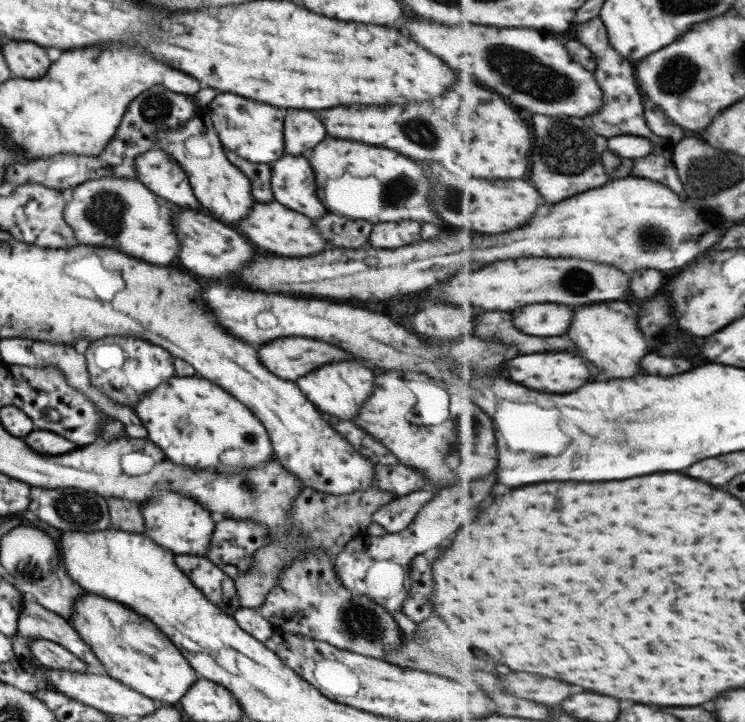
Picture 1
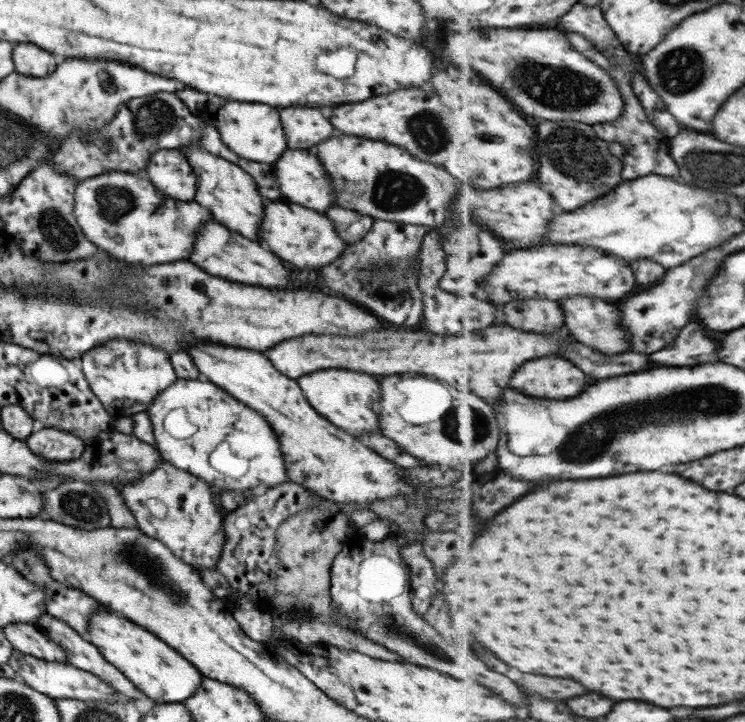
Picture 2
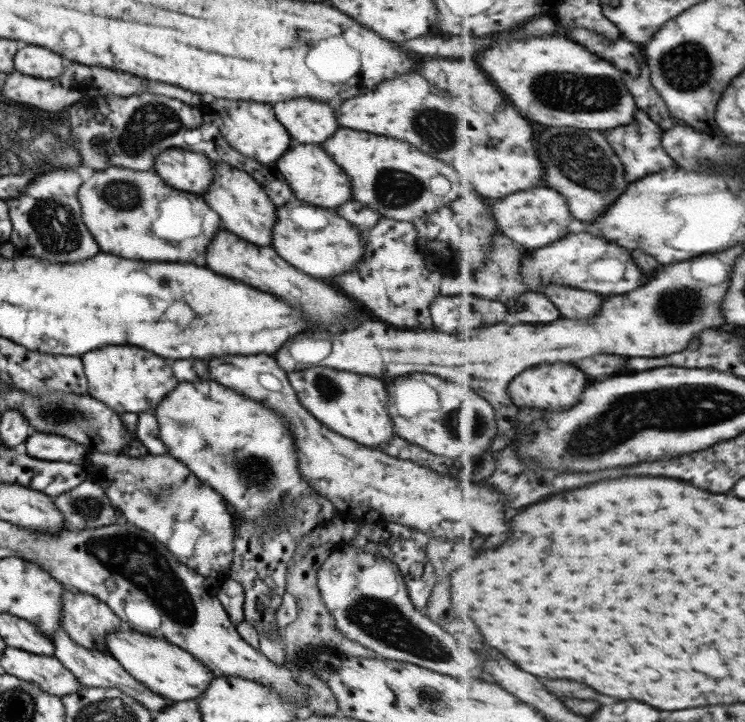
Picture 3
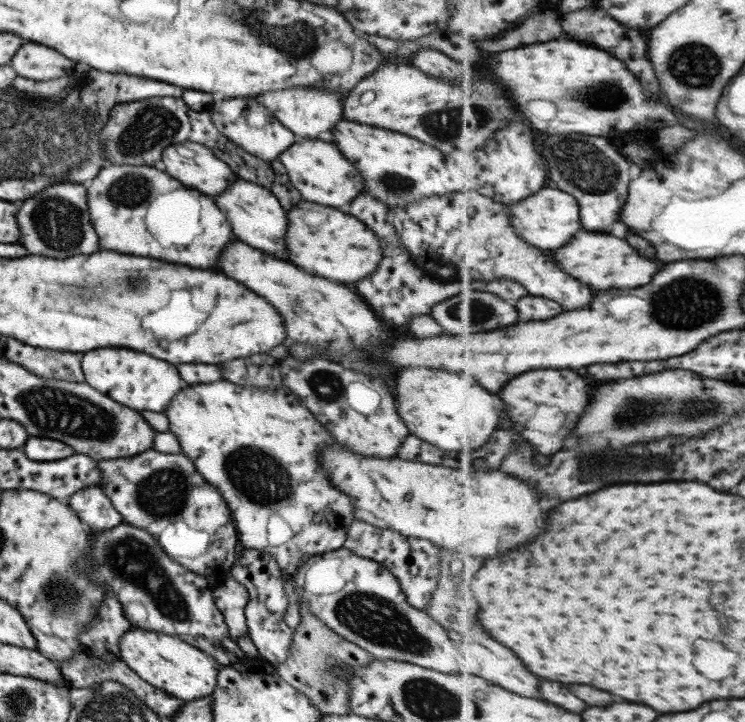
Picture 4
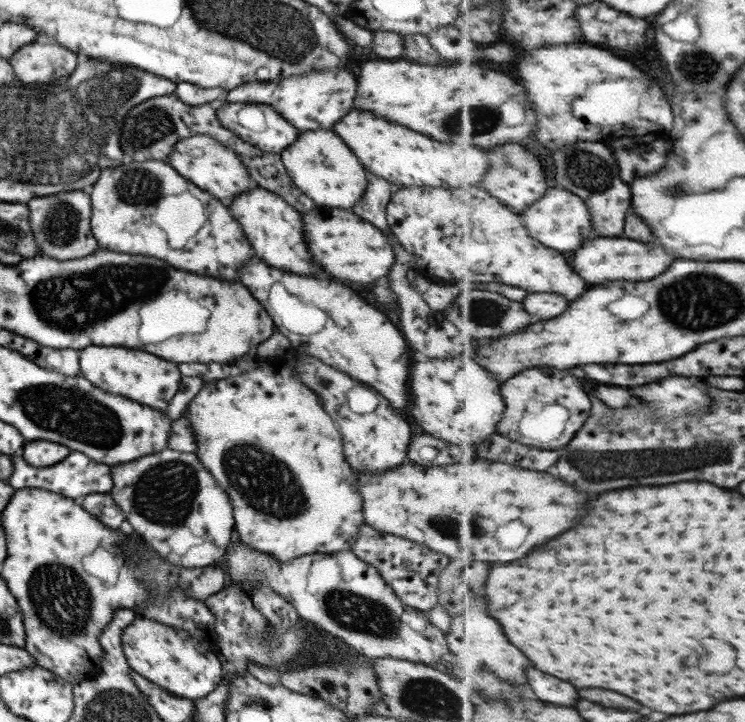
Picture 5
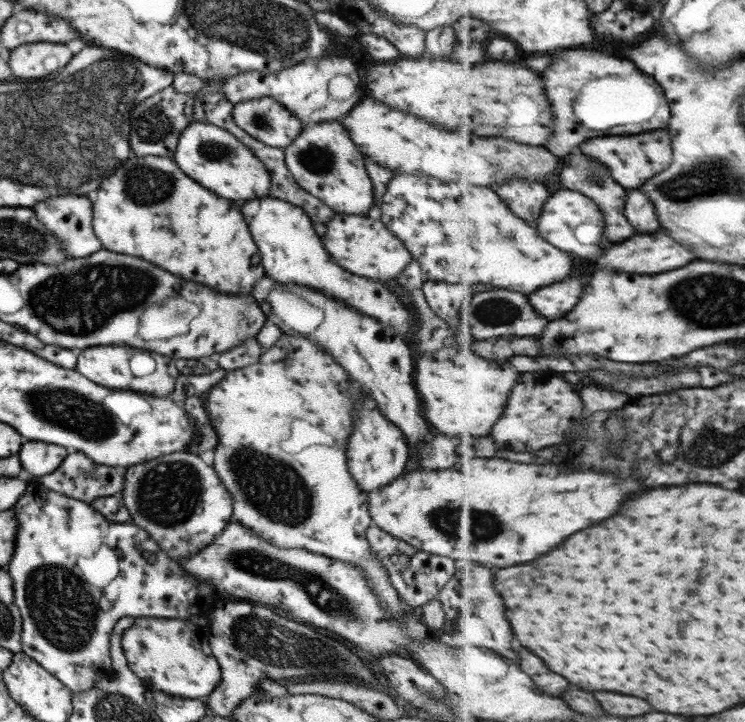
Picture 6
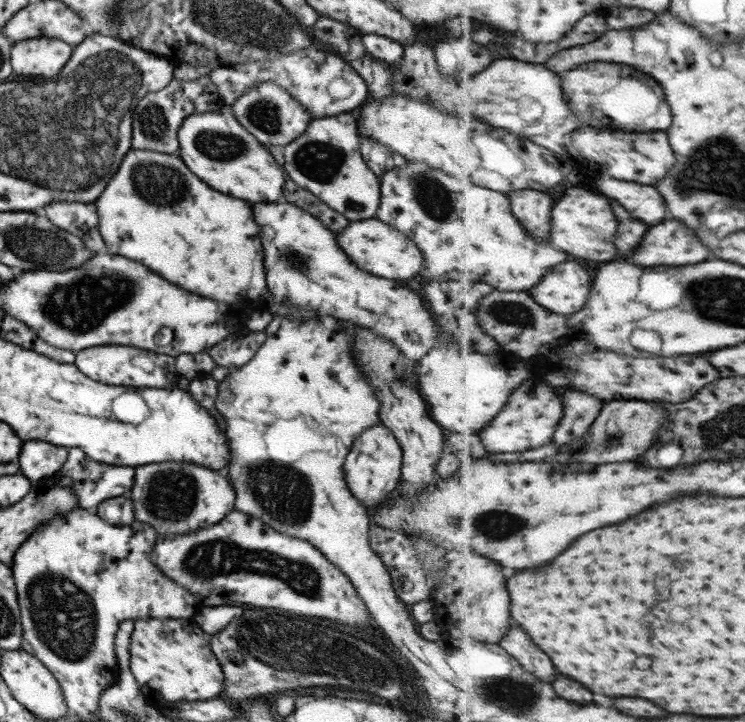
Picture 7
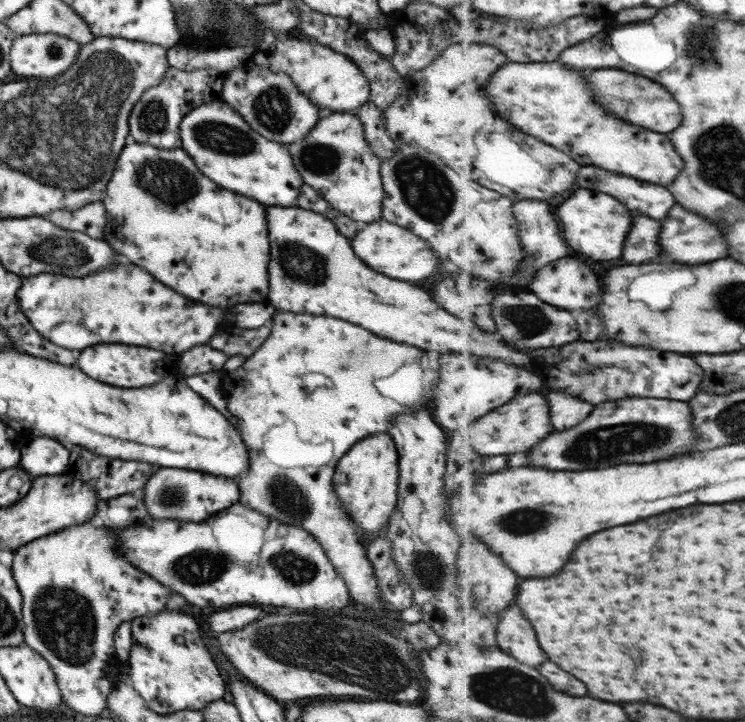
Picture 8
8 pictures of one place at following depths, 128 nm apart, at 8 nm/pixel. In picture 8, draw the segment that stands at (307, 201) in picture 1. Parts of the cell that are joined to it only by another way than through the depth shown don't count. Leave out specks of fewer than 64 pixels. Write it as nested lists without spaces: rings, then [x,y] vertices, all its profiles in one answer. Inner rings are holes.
[[[354,112],[321,114],[317,124],[301,140],[287,145],[287,151],[303,182],[319,193],[335,210],[357,222],[381,219],[381,160],[369,149],[363,136],[361,121]]]

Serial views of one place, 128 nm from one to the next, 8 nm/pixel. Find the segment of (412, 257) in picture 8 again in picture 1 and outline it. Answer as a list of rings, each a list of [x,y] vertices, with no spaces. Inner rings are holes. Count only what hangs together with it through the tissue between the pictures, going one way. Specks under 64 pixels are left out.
[[[269,202],[269,204],[253,204],[249,216],[245,216],[240,220],[239,230],[251,240],[257,242],[255,246],[275,252],[279,256],[289,256],[289,258],[303,258],[303,256],[313,256],[319,254],[327,248],[327,242],[321,238],[321,234],[317,232],[314,219],[308,216],[293,212],[277,202]]]

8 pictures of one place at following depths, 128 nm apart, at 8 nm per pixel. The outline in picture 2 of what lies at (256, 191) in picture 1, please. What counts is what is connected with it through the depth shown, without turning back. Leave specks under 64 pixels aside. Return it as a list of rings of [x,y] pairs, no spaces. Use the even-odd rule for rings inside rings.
[[[159,92],[143,98],[132,98],[117,107],[113,119],[99,127],[97,131],[83,133],[73,130],[61,141],[59,148],[51,158],[51,167],[58,173],[71,175],[77,182],[97,176],[98,174],[119,171],[137,174],[143,173],[149,156],[155,150],[179,149],[181,146],[197,144],[201,150],[207,150],[213,156],[227,159],[242,168],[253,180],[256,181],[257,191],[261,198],[277,201],[281,196],[277,179],[275,179],[272,164],[251,162],[235,156],[233,152],[219,140],[219,134],[213,126],[205,124],[197,116],[193,116],[185,104],[173,96],[174,93]]]

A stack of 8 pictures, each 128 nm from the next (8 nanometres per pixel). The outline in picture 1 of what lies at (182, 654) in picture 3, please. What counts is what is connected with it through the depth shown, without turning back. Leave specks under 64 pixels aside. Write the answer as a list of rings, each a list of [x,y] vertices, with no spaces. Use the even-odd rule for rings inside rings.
[[[83,590],[79,600],[73,604],[71,616],[66,620],[93,651],[107,676],[151,700],[173,704],[199,678],[168,638],[161,636],[153,624],[139,618],[137,612],[123,604]]]

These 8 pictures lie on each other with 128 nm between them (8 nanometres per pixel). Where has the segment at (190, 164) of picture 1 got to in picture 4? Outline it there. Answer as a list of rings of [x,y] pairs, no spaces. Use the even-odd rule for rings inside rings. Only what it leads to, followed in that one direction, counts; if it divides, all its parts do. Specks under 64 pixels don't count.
[[[235,176],[235,180],[221,194],[212,198],[215,200],[217,208],[225,213],[227,222],[239,242],[243,242],[251,248],[257,248],[257,250],[265,252],[267,256],[277,256],[277,260],[287,260],[287,252],[285,252],[287,214],[279,206],[273,193],[265,187]]]

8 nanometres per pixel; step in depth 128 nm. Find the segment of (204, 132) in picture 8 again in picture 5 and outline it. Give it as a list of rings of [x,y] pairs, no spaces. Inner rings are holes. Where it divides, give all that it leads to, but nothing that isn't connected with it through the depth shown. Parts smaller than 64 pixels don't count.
[[[193,135],[179,139],[165,160],[179,176],[193,182],[197,188],[205,190],[215,198],[233,198],[249,190],[251,186],[257,186],[250,179],[241,159],[237,158],[237,153],[209,135]]]

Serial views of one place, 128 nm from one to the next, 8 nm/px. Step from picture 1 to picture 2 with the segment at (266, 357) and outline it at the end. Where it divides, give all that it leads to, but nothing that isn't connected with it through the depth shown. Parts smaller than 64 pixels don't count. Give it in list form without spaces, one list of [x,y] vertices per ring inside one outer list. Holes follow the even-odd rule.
[[[489,326],[485,330],[473,332],[473,334],[463,333],[463,336],[437,336],[437,334],[429,334],[425,332],[393,332],[393,330],[373,330],[373,332],[365,332],[365,336],[357,338],[357,336],[299,336],[295,340],[285,340],[278,342],[275,346],[267,349],[263,354],[267,356],[269,362],[276,371],[290,379],[296,379],[309,372],[323,370],[328,368],[343,368],[353,370],[353,372],[361,371],[365,374],[395,374],[395,372],[417,372],[417,374],[427,374],[427,378],[437,378],[437,380],[445,380],[451,382],[451,378],[463,378],[463,384],[469,384],[469,374],[471,374],[471,384],[477,396],[485,398],[489,405],[495,406],[501,404],[501,398],[511,382],[511,376],[529,360],[535,358],[543,358],[543,356],[551,356],[551,354],[559,354],[563,344],[573,344],[577,342],[573,334],[565,332],[563,328],[553,332],[553,334],[533,334],[533,332],[523,332],[519,328],[511,328],[511,326]]]

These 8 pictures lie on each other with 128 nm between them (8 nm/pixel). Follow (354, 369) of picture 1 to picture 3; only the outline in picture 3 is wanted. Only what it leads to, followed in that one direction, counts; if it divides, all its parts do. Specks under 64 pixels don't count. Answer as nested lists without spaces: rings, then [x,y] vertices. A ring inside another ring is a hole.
[[[320,366],[286,374],[299,405],[333,433],[371,449],[380,449],[394,437],[393,423],[386,409],[389,395],[377,378]]]

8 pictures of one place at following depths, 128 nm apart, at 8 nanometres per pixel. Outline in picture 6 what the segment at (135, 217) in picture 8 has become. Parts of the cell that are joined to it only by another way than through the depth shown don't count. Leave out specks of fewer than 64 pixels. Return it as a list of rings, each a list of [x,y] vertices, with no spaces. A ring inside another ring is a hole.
[[[130,155],[109,178],[101,180],[91,201],[93,234],[99,239],[101,248],[109,252],[147,260],[172,276],[181,276],[183,280],[219,293],[250,293],[253,286],[264,278],[261,255],[249,236],[239,206],[201,188],[177,167],[172,157]]]

